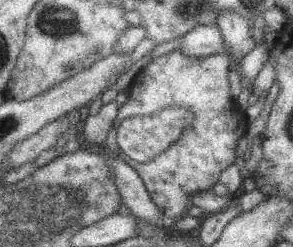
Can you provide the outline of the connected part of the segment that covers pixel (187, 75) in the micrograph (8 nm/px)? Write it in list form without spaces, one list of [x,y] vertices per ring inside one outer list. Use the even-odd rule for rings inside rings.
[[[178,48],[174,52],[152,58],[146,66],[137,72],[129,84],[124,84],[129,91],[129,100],[119,107],[118,115],[113,123],[113,129],[105,139],[104,147],[116,157],[122,157],[124,161],[136,169],[147,187],[150,200],[155,203],[156,208],[159,207],[161,216],[159,225],[166,229],[171,229],[178,220],[187,216],[187,211],[193,207],[191,200],[194,193],[212,191],[214,185],[219,182],[220,173],[229,165],[235,163],[238,138],[247,135],[250,121],[246,111],[242,111],[238,103],[230,95],[231,84],[228,81],[228,74],[231,68],[233,66],[228,54],[190,57],[190,55],[184,55]],[[174,106],[186,107],[186,109],[192,110],[196,114],[194,123],[188,129],[184,129],[182,135],[166,151],[162,151],[160,155],[154,157],[150,163],[138,163],[128,158],[115,139],[115,132],[120,127],[122,120],[135,115],[150,116],[150,114],[156,114],[162,109]]]

